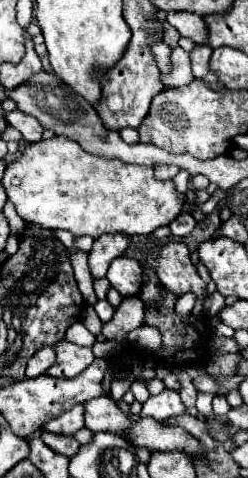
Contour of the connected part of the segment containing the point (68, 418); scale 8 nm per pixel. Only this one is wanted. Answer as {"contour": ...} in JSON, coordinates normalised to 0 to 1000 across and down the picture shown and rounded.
{"contour":[[[294,849],[294,858],[270,858],[262,866],[198,879],[173,900],[222,904],[222,908],[270,908],[294,912],[319,895],[335,895],[335,849]]]}

